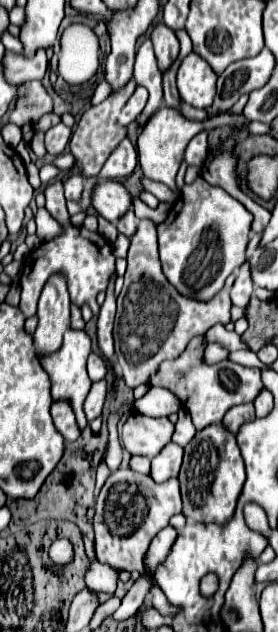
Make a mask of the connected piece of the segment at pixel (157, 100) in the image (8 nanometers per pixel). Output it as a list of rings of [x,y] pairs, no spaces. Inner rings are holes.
[[[142,42],[140,50],[136,52],[136,64],[134,64],[134,80],[144,86],[150,92],[148,104],[144,108],[144,114],[140,114],[138,122],[138,134],[144,128],[144,124],[156,114],[162,106],[162,74],[156,66],[156,56],[152,50],[152,42]]]

